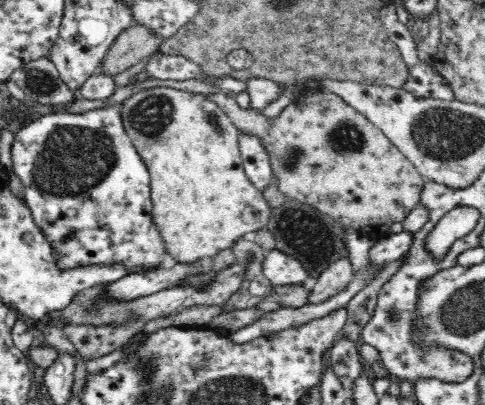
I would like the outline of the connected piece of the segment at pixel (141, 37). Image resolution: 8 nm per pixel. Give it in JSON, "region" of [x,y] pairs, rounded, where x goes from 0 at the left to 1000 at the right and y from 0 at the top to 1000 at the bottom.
{"region":[[[295,62],[266,64],[225,116],[204,175],[233,190],[318,133],[336,99],[313,79]]]}

